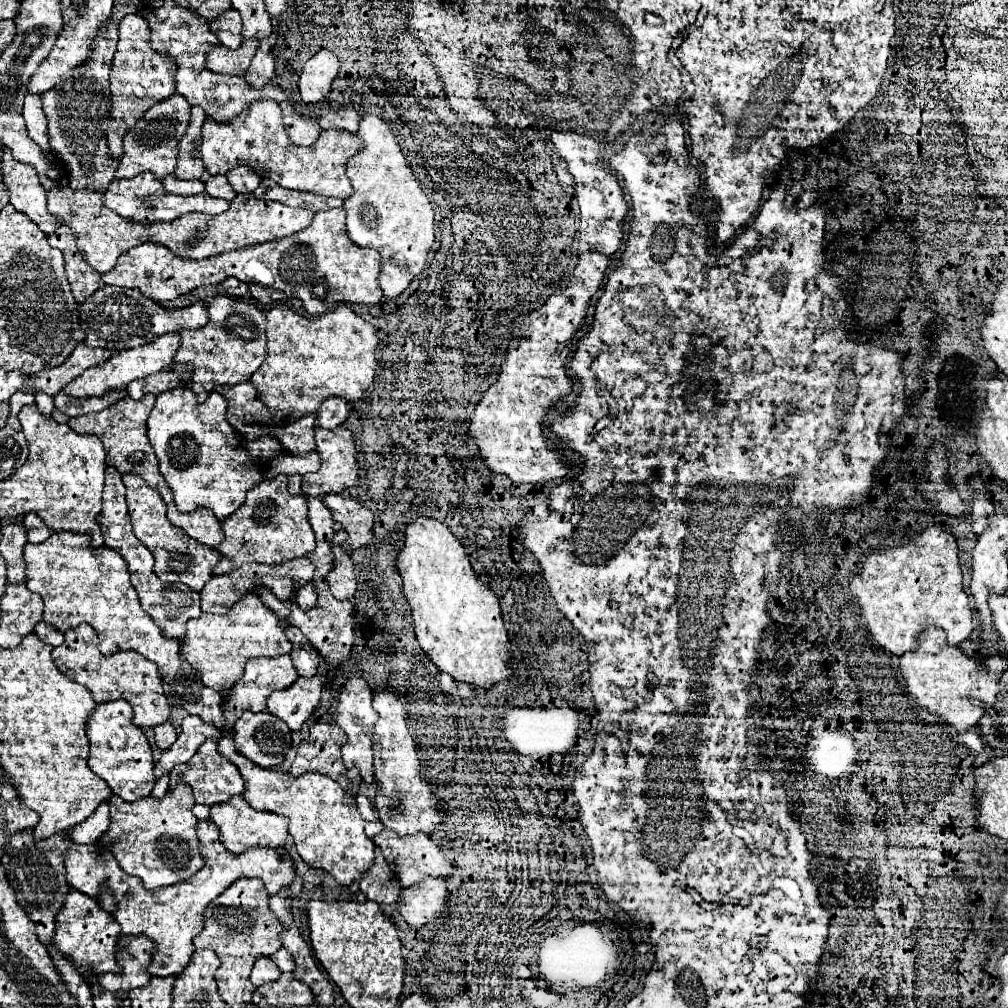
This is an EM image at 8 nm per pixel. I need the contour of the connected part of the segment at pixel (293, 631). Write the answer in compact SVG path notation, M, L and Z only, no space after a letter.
M289 626L285 630L289 642L293 644L293 650L291 650L291 660L293 660L293 666L297 668L299 676L315 676L317 672L317 666L319 666L319 652L309 644L309 640L301 634L299 628L295 626Z

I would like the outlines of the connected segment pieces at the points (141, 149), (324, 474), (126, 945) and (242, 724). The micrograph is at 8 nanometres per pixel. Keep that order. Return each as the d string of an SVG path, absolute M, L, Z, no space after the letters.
M173 94L167 100L161 100L153 108L149 108L143 118L123 136L123 156L119 158L115 180L133 178L141 172L151 172L157 180L173 174L177 164L177 144L185 136L191 118L191 104L181 96Z
M337 426L335 430L325 430L325 428L315 428L315 442L317 448L315 452L321 458L321 468L313 474L303 476L301 490L305 490L307 496L323 496L329 492L341 492L347 486L357 484L357 462L355 462L355 444L353 444L353 434L345 426Z
M139 934L139 936L117 936L115 946L115 958L119 972L107 972L107 974L93 974L87 972L85 980L97 978L101 990L105 992L127 992L133 988L141 988L149 984L151 974L147 972L149 962L153 960L155 944L151 938Z
M243 712L233 726L233 742L253 764L271 768L291 750L291 730L269 712Z

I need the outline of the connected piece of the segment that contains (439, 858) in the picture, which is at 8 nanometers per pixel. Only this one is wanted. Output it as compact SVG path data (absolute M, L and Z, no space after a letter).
M383 830L381 834L377 834L373 838L373 842L383 850L383 856L389 864L389 868L395 872L395 876L399 878L401 886L411 886L421 882L425 876L449 876L453 872L451 862L447 860L447 856L441 852L441 848L433 842L433 838L429 838L423 832L417 832L413 836L403 836L399 838L393 830Z

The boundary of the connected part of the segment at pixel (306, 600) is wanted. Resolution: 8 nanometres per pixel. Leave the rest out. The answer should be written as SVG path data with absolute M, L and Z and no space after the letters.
M309 583L297 592L297 604L301 610L311 610L317 606L318 596L315 592L314 586Z

